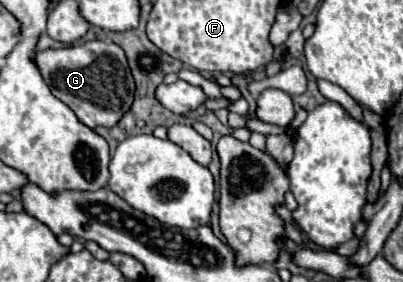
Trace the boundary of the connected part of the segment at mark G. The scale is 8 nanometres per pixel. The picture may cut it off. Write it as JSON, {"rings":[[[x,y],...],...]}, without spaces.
{"rings":[[[85,42],[67,48],[49,48],[35,54],[35,64],[55,98],[65,102],[81,124],[89,128],[115,126],[135,100],[135,80],[125,52],[115,42]]]}

